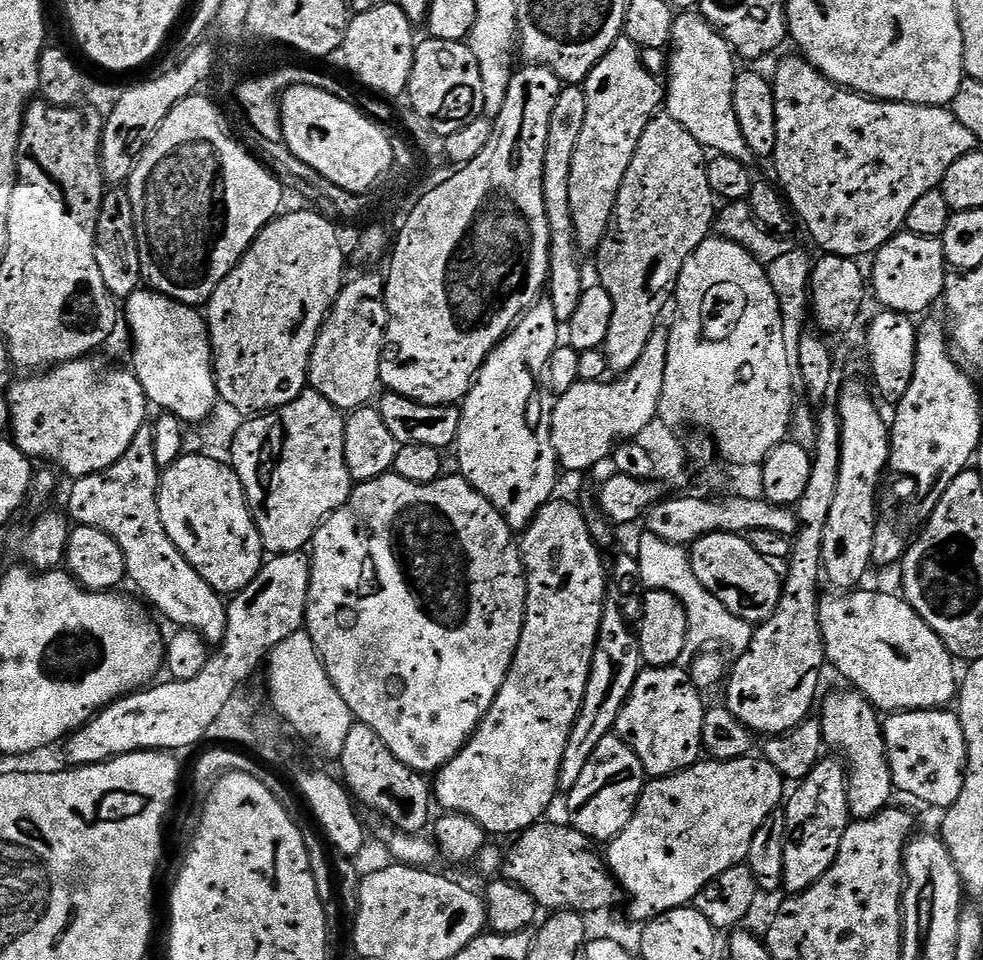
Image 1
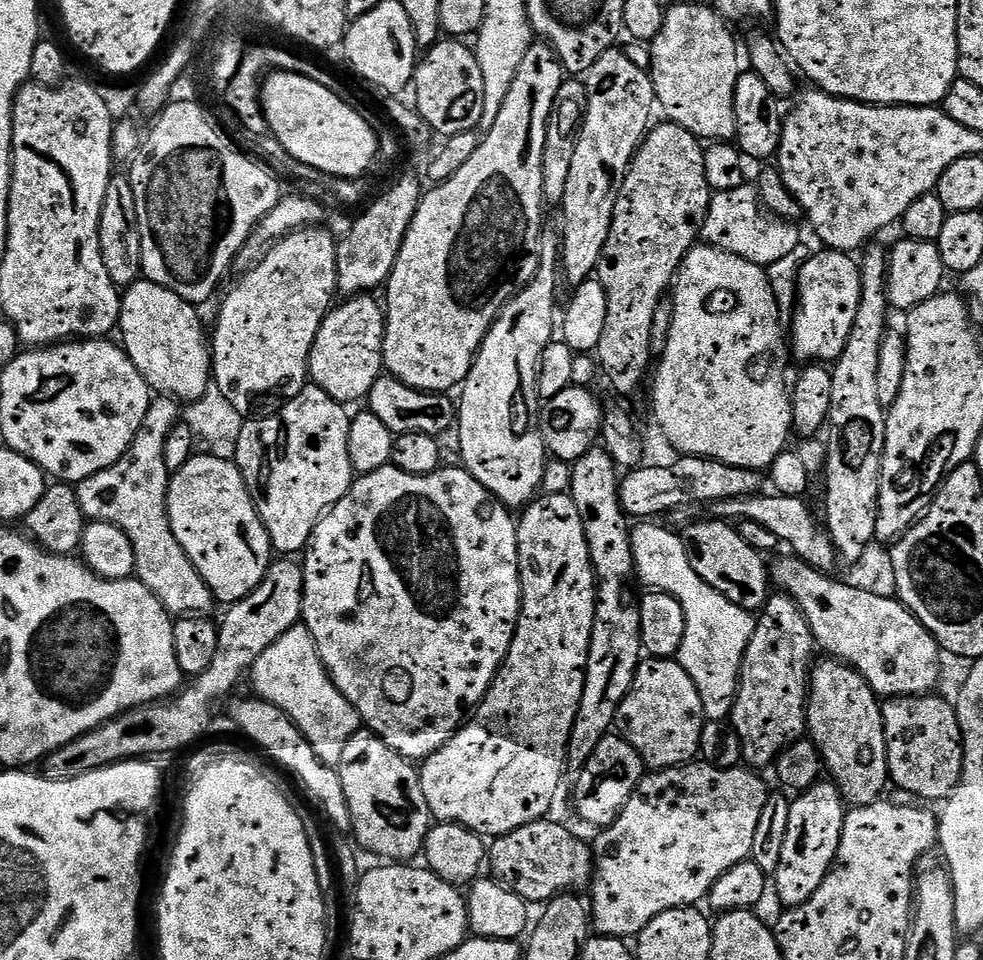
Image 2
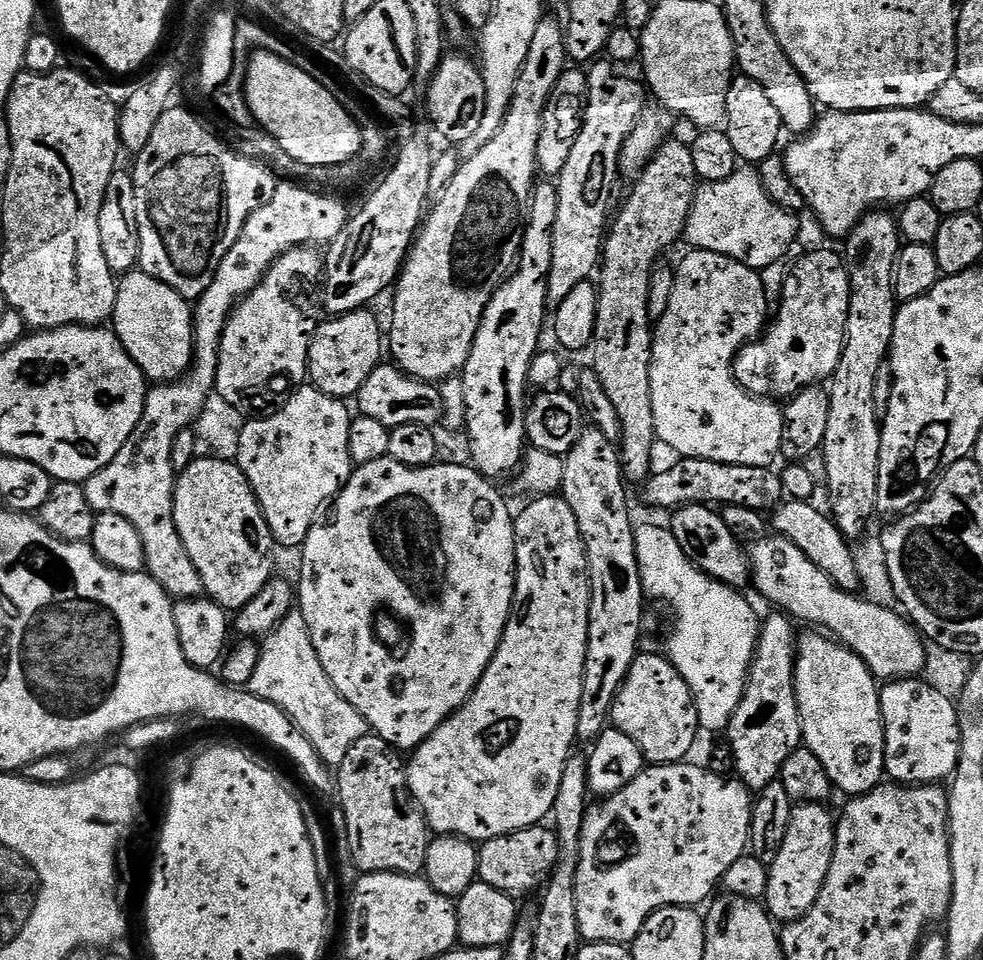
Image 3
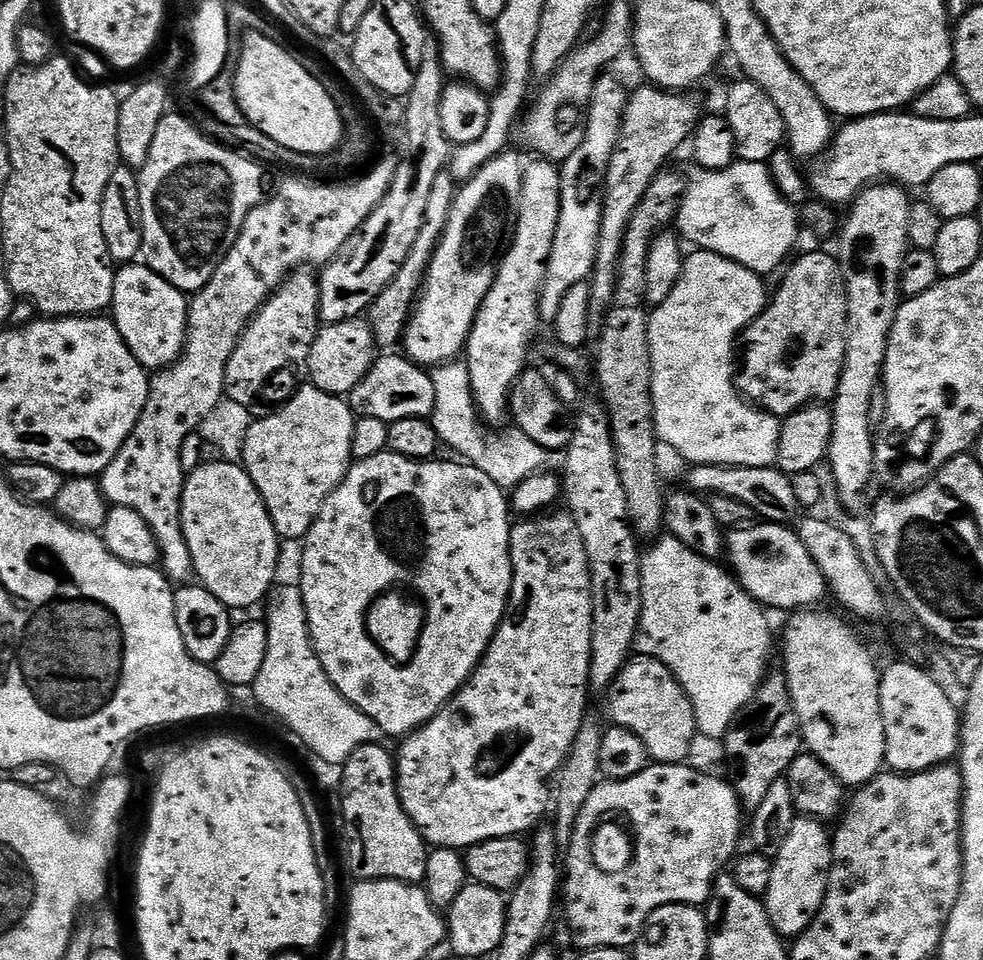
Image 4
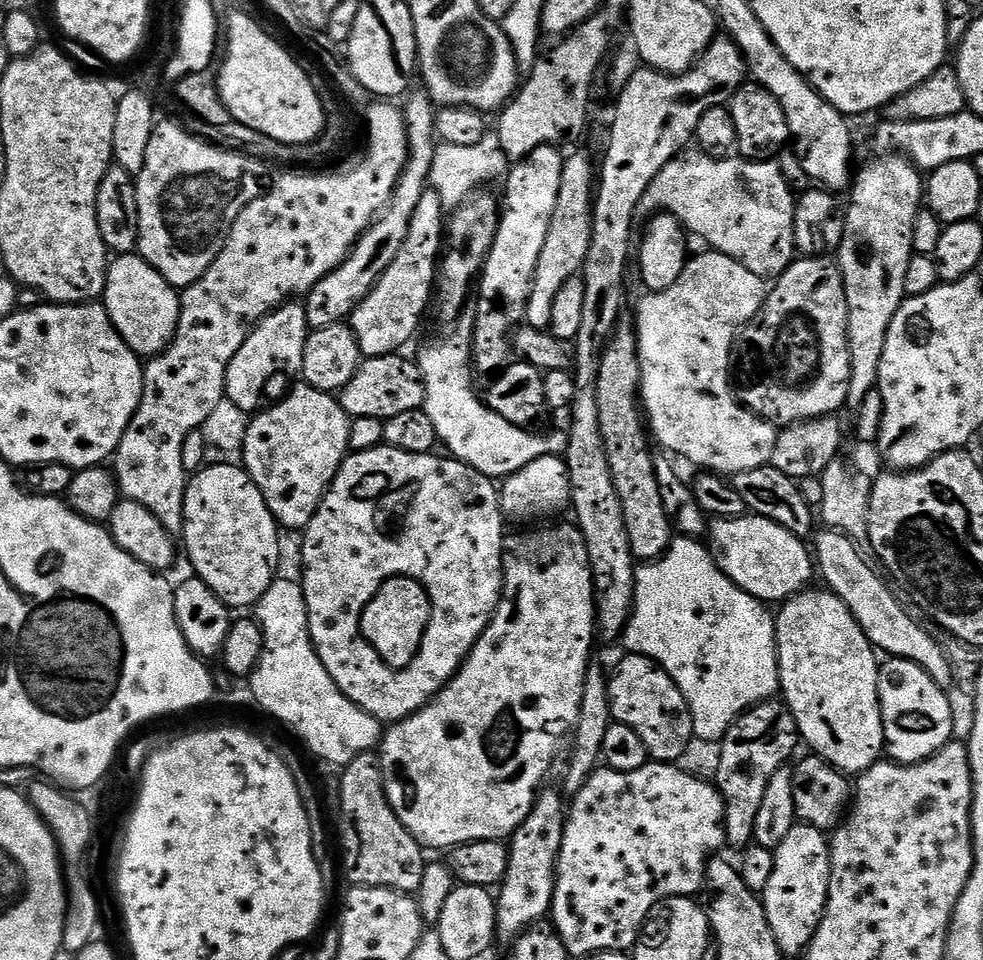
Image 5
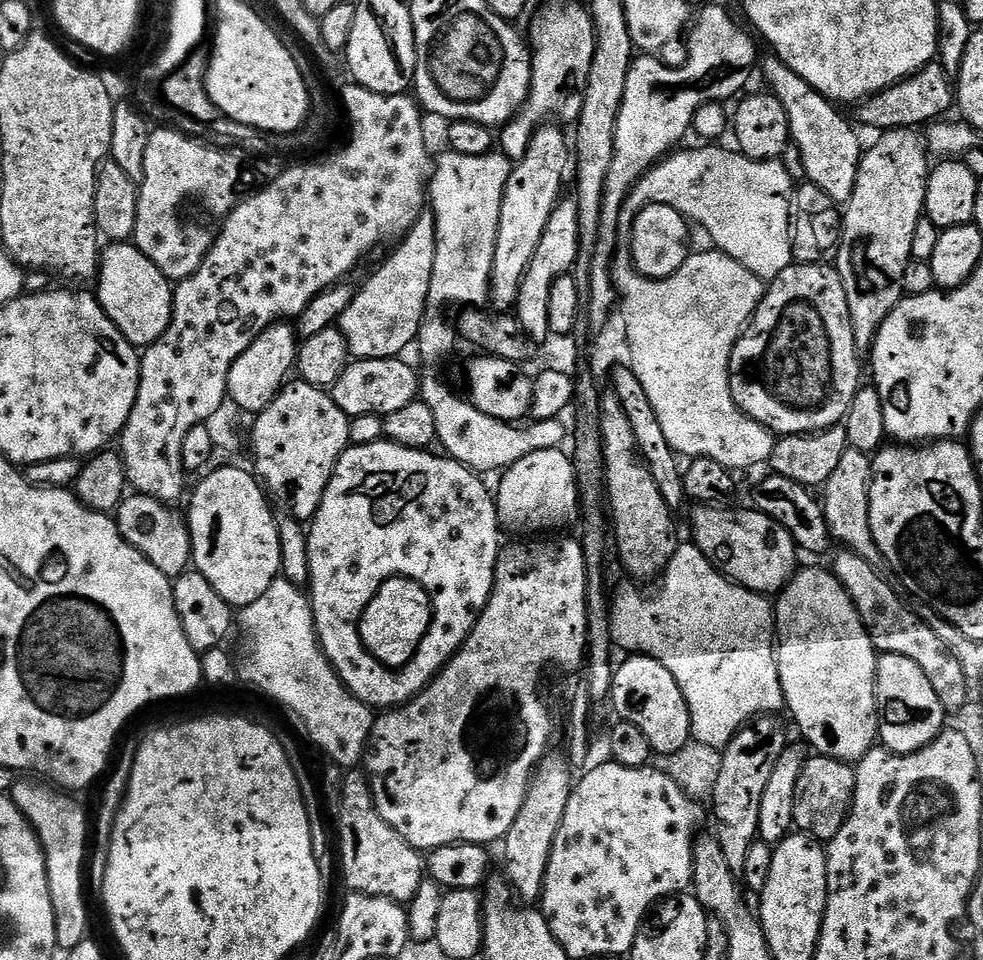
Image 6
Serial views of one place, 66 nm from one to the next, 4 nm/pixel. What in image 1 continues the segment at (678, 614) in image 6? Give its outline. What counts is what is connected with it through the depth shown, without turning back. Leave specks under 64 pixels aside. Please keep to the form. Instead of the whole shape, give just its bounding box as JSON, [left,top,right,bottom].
[634,531,753,654]

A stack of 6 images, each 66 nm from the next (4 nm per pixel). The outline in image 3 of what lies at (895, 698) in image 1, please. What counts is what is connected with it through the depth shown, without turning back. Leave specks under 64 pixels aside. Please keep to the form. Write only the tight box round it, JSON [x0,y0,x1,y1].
[747,534,927,682]

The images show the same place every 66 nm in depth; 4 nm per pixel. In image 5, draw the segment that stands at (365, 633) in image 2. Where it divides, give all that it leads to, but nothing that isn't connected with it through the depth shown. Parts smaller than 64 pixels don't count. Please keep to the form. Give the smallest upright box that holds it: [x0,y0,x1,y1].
[302,446,506,726]

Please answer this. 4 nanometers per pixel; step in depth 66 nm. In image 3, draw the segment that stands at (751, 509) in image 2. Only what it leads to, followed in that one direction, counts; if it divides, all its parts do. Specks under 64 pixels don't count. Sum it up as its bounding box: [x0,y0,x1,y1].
[771,500,860,593]

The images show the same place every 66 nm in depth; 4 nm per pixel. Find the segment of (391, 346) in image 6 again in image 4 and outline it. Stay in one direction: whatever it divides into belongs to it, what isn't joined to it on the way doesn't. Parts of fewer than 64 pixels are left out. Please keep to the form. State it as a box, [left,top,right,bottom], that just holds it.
[370,170,457,350]

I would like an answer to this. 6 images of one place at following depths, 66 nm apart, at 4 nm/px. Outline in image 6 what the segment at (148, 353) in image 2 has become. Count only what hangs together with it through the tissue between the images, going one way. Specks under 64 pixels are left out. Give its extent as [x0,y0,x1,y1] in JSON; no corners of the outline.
[94,242,173,350]

